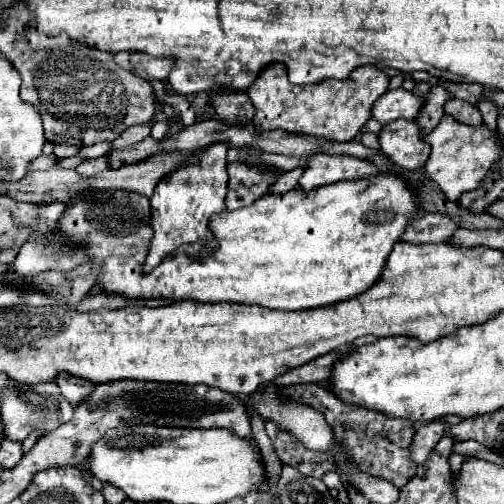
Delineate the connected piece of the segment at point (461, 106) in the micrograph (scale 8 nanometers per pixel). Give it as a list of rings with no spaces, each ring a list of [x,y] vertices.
[[[453,100],[449,102],[449,106],[445,106],[445,114],[453,116],[455,120],[463,122],[463,124],[469,124],[469,126],[481,126],[483,118],[481,118],[481,112],[477,106],[473,106],[471,102],[467,100]]]

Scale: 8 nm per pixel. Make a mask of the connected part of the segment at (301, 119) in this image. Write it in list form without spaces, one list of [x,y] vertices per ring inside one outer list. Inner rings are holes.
[[[281,64],[267,66],[261,78],[249,88],[249,98],[255,106],[253,124],[261,132],[285,130],[295,134],[311,134],[337,142],[355,140],[361,128],[371,120],[371,106],[389,90],[389,76],[377,66],[360,66],[351,72],[347,80],[325,80],[311,86],[295,86],[287,78],[287,70]]]

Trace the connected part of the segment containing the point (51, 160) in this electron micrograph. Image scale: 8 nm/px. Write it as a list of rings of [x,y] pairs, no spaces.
[[[53,154],[41,155],[31,163],[29,169],[32,171],[47,170],[51,166],[55,166],[55,156]]]

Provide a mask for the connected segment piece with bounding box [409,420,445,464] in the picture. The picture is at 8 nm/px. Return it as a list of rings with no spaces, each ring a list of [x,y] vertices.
[[[435,420],[435,422],[429,422],[429,424],[423,424],[415,436],[413,436],[413,444],[409,446],[409,452],[411,452],[411,460],[415,464],[423,464],[431,450],[435,448],[435,444],[445,436],[445,426]]]

